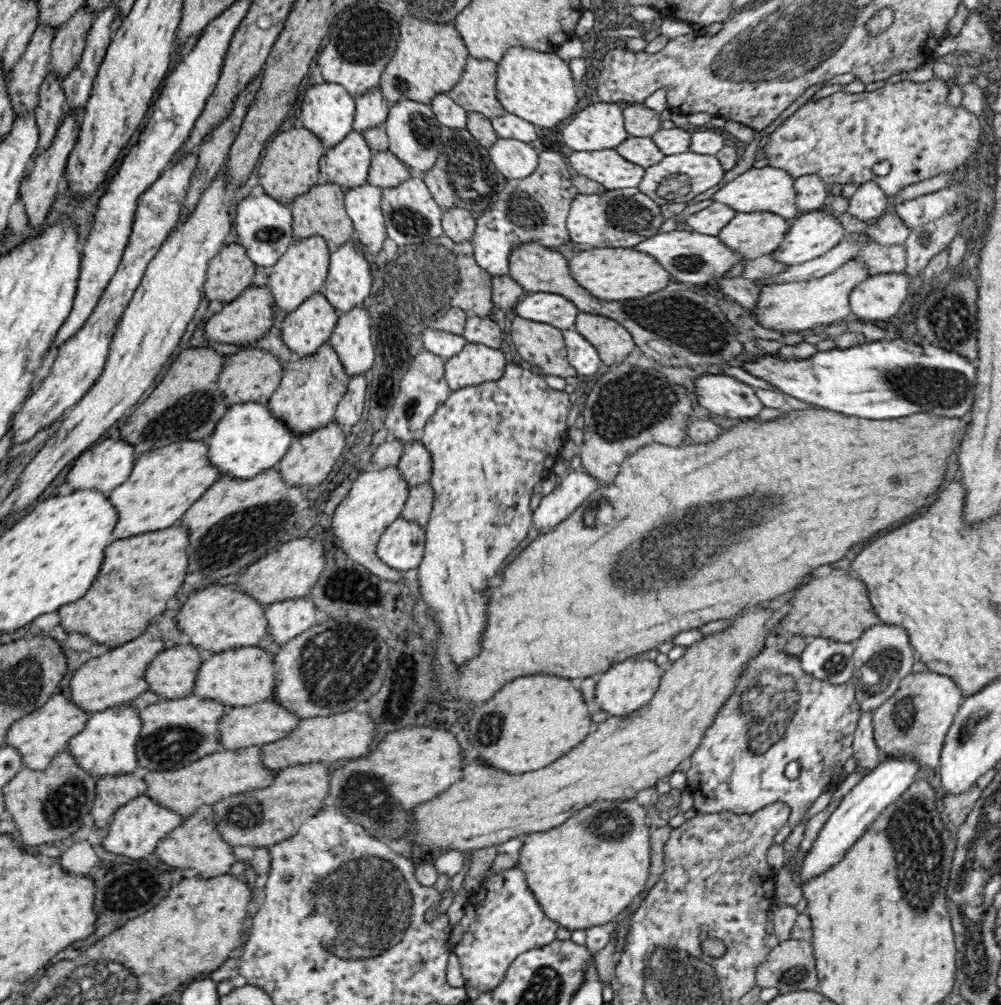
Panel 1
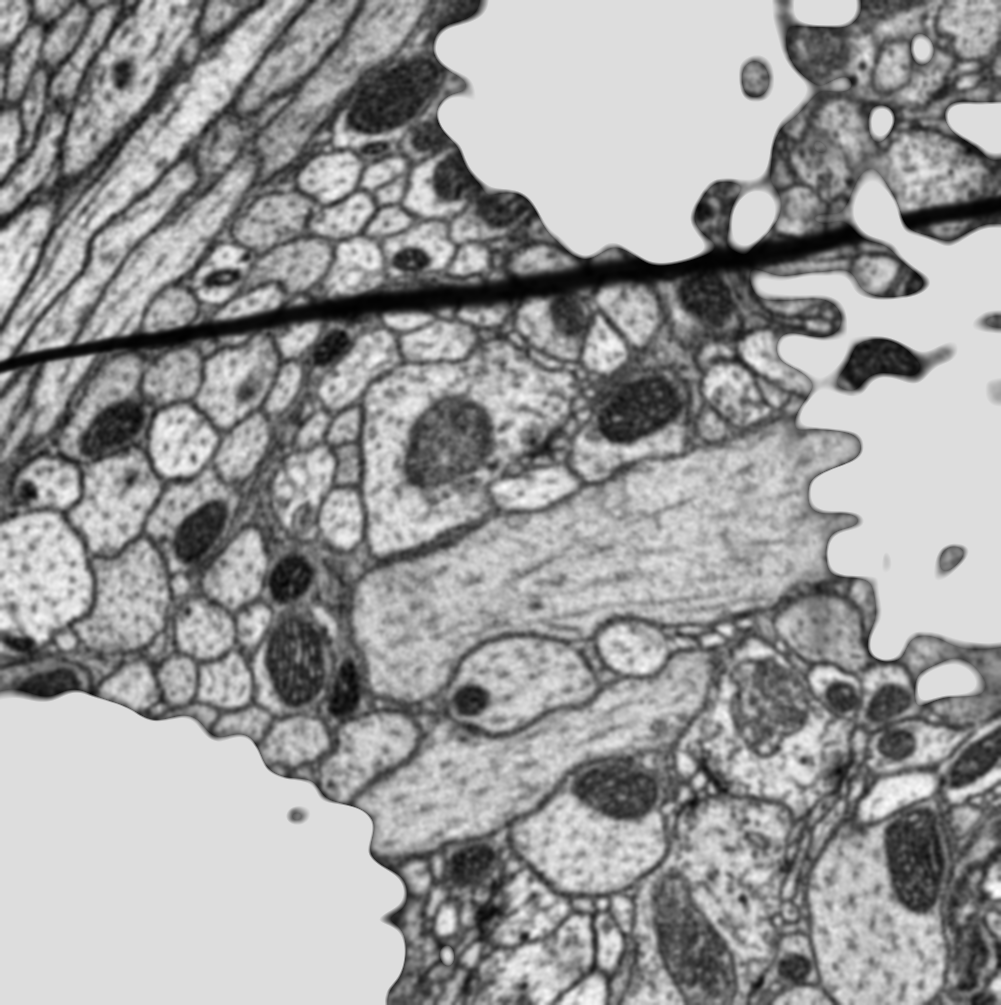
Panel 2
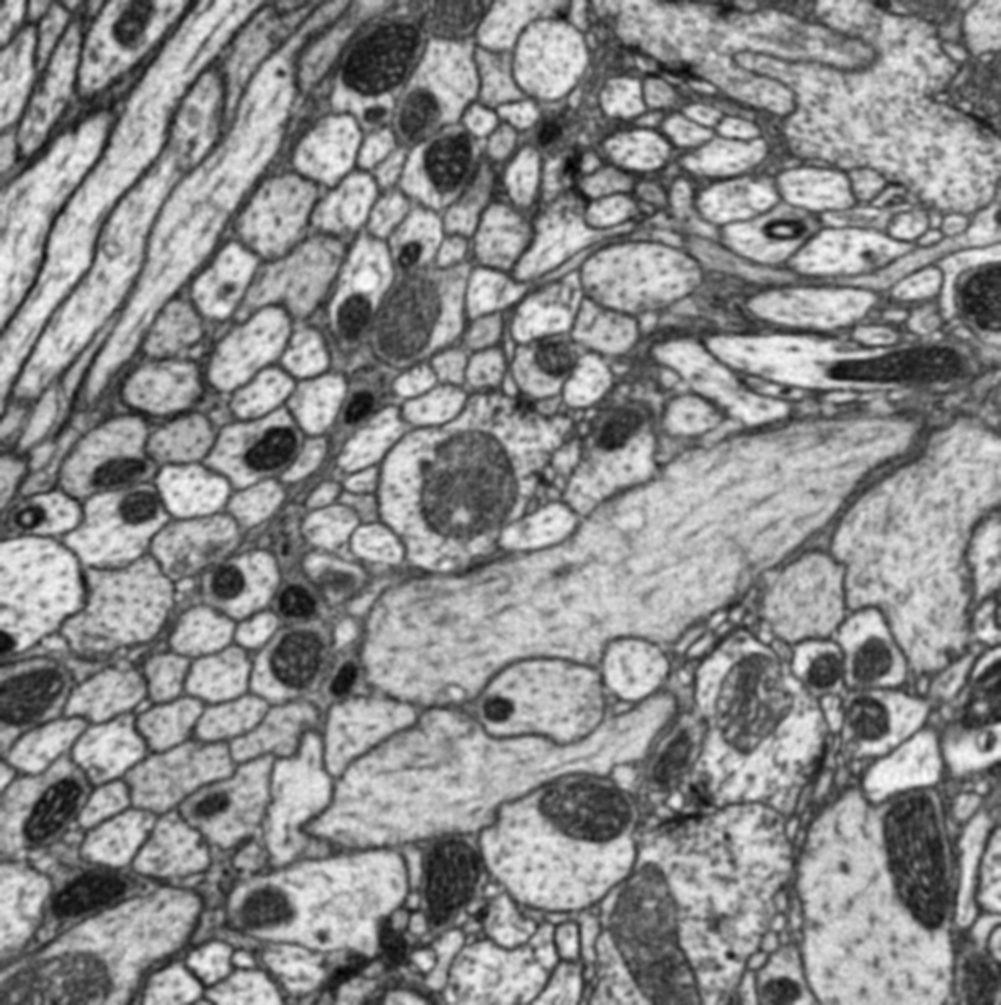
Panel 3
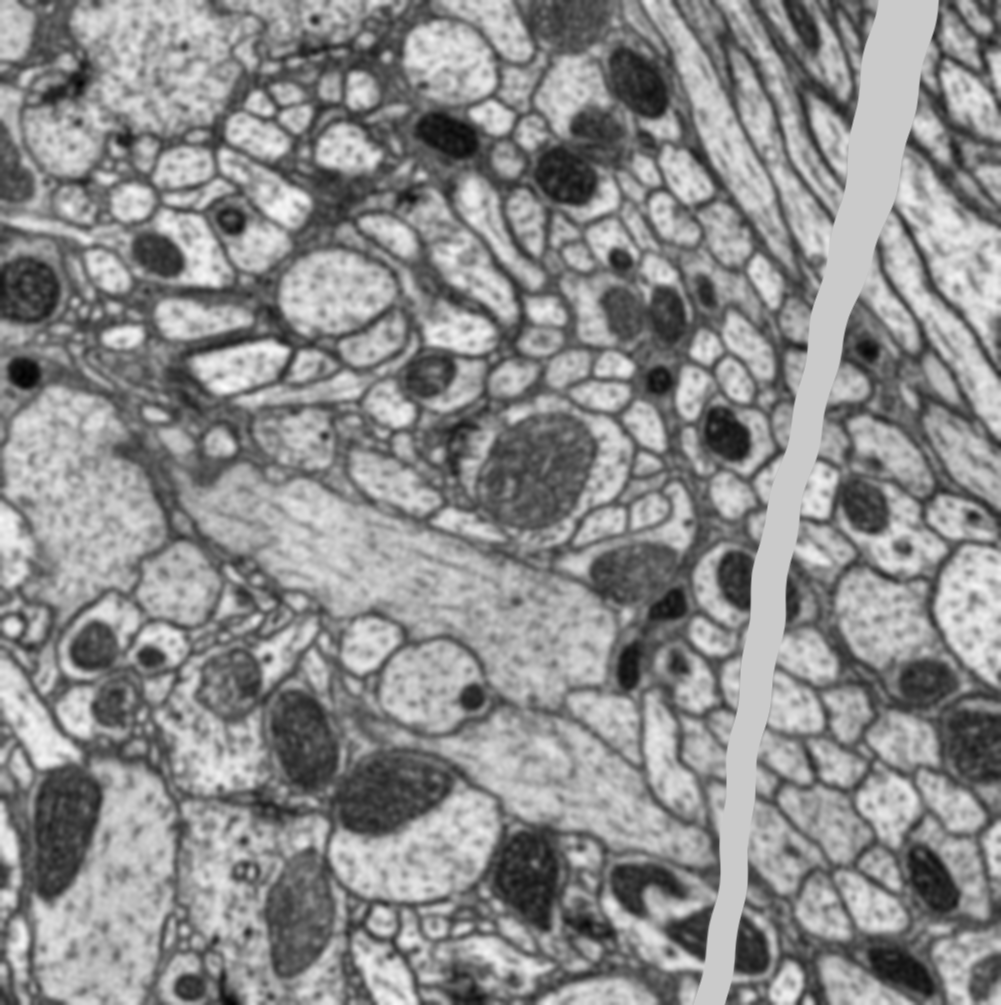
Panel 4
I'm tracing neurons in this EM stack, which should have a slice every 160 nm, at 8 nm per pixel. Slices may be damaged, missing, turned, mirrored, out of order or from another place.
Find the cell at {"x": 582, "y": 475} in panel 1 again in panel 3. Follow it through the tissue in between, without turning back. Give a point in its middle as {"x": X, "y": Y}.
{"x": 550, "y": 526}

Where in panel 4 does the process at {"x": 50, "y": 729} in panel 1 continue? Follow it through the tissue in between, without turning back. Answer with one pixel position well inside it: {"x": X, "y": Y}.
{"x": 957, "y": 809}

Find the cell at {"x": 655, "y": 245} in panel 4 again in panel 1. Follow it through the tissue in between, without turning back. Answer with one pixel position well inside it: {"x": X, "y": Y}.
{"x": 386, "y": 168}

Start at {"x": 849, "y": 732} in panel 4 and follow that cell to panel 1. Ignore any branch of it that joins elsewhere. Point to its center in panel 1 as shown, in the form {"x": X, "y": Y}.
{"x": 171, "y": 676}

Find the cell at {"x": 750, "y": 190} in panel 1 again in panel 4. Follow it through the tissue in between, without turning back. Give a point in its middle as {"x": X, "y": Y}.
{"x": 178, "y": 167}

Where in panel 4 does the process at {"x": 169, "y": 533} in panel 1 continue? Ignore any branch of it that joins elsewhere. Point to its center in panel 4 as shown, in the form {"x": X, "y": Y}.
{"x": 884, "y": 623}

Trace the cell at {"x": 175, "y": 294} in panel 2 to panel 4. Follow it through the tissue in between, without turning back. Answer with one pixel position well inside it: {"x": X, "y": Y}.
{"x": 795, "y": 321}

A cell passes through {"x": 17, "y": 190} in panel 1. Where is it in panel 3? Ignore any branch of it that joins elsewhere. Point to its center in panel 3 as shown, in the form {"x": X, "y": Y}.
{"x": 6, "y": 82}

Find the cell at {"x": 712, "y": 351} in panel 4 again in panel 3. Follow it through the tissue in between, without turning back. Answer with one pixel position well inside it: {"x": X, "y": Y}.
{"x": 306, "y": 357}

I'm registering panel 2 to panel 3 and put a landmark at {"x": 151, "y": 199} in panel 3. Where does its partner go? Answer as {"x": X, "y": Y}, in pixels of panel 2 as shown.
{"x": 144, "y": 216}

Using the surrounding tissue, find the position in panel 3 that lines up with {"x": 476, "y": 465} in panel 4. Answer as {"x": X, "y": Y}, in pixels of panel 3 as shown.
{"x": 517, "y": 468}

